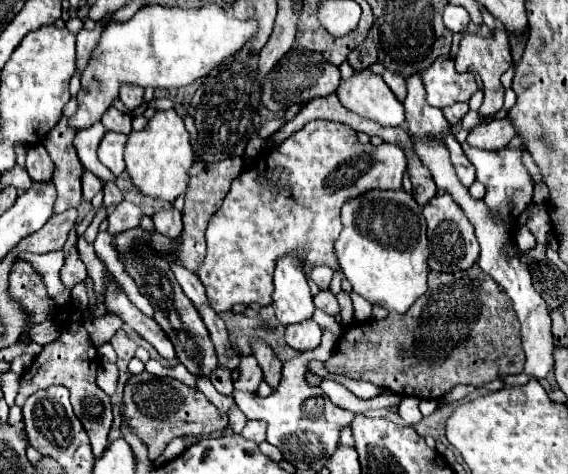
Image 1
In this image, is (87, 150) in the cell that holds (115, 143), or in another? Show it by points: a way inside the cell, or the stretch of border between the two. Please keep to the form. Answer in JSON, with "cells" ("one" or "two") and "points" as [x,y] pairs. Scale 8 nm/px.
{"cells":"two","points":[[106,131],[103,134],[101,143],[98,147],[98,159],[101,161],[101,164],[103,164],[103,166],[106,166],[117,177]]}

